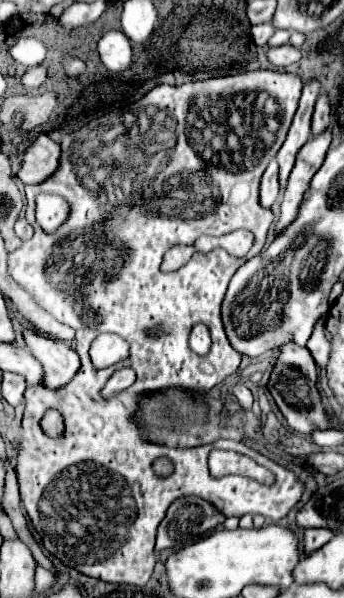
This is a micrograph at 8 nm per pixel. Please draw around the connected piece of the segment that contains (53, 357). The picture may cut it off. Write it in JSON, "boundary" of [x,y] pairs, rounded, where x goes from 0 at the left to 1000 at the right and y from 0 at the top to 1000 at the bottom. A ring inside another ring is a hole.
{"boundary":[[[73,550],[73,574],[84,587],[125,607],[131,647],[177,651],[189,647],[230,620],[230,594],[183,570],[154,570],[137,564],[102,560],[102,554]]]}

